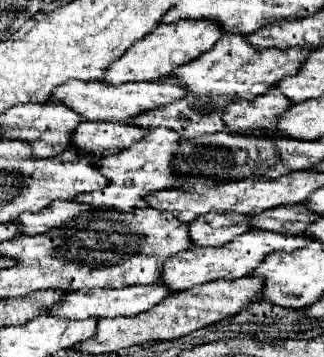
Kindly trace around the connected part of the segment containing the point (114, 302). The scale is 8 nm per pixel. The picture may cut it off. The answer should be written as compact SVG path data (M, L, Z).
M149 284L149 286L129 286L129 288L91 288L91 290L81 290L81 292L71 292L65 296L63 302L53 306L49 314L57 318L77 318L85 320L89 316L137 316L141 312L147 312L149 308L155 308L165 296L169 296L169 288L163 284Z

